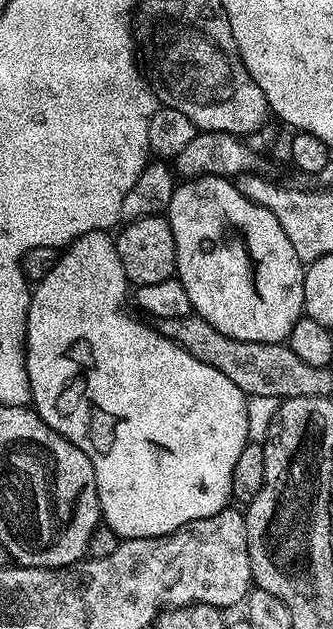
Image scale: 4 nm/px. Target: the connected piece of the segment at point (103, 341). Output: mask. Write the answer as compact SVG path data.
M108 232L88 233L74 241L58 256L55 267L47 279L36 282L29 298L29 314L25 324L25 371L29 380L29 395L32 408L47 427L51 427L60 437L66 437L79 451L91 459L91 467L97 480L97 494L101 504L101 515L104 524L116 531L122 539L134 537L168 537L177 529L184 529L193 521L210 517L226 508L231 501L231 471L235 471L235 462L239 451L250 444L247 435L247 398L227 375L219 375L215 367L199 363L185 349L180 349L173 341L158 333L152 324L144 320L136 321L129 317L125 310L125 300L130 300L131 286L125 277L123 263L119 259L117 242Z

